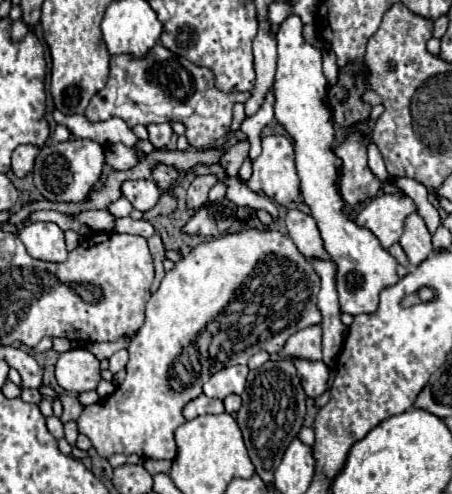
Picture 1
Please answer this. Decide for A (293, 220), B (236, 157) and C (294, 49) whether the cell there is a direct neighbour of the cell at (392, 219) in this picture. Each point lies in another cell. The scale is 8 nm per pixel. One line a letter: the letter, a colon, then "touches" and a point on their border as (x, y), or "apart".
A: apart
B: apart
C: touches (371, 232)

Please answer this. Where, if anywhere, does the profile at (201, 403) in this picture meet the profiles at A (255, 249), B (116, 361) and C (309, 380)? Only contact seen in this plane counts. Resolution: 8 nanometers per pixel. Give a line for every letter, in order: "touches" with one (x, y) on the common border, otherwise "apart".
A: touches (187, 403)
B: apart
C: apart

